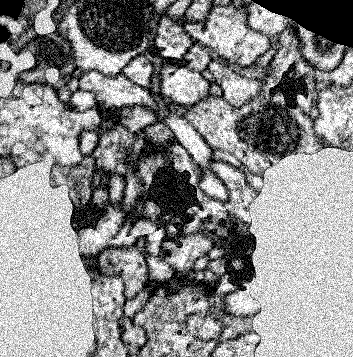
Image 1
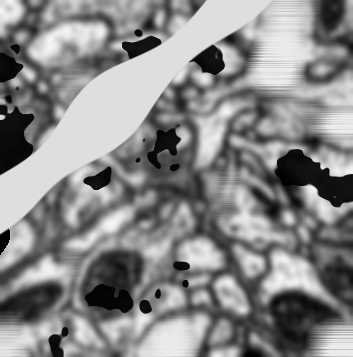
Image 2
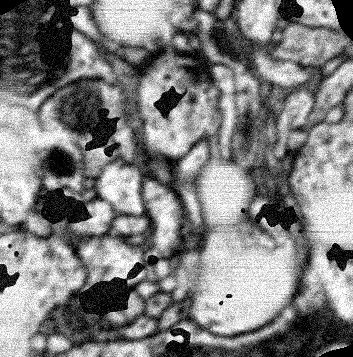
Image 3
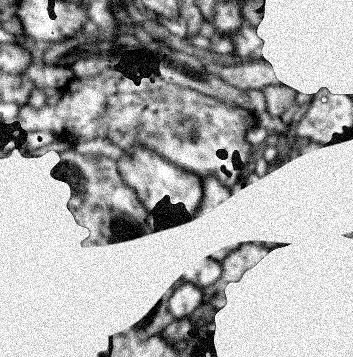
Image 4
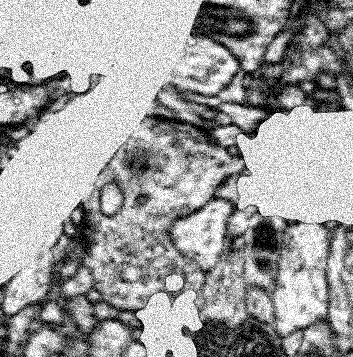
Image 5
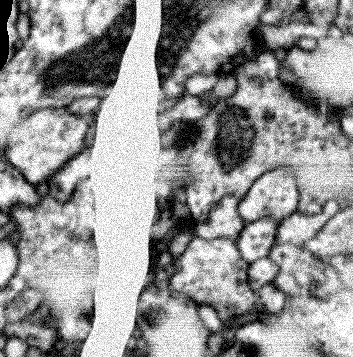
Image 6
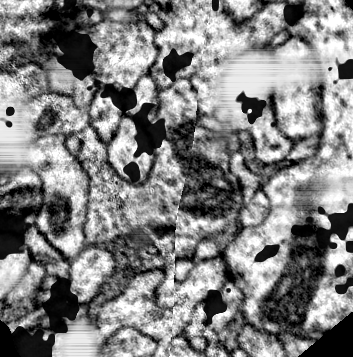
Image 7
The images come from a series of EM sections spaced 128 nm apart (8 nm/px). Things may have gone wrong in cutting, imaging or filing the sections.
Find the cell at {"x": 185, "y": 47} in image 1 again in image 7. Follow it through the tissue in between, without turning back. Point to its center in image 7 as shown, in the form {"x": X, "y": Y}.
{"x": 106, "y": 109}

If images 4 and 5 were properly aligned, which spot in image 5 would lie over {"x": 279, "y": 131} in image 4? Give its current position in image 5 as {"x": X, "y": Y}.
{"x": 216, "y": 118}

